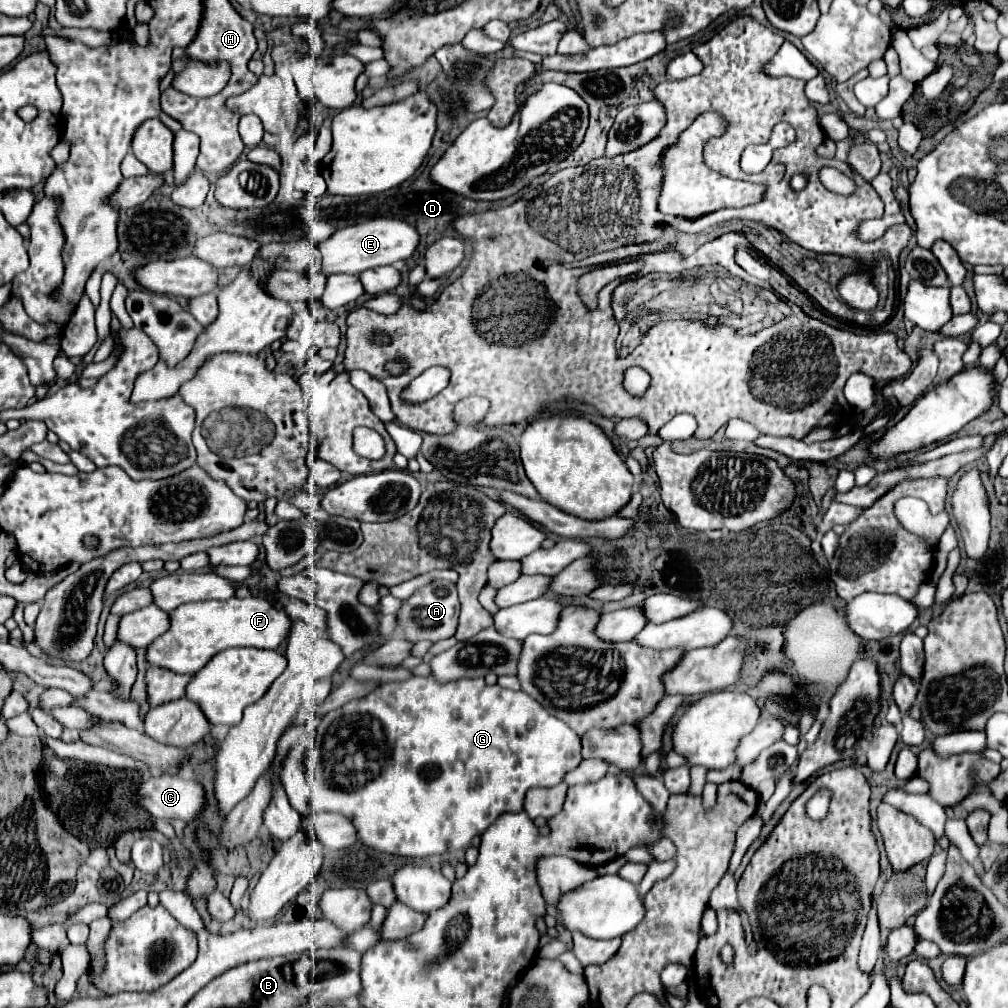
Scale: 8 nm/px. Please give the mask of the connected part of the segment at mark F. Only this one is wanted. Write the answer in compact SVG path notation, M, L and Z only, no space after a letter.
M259 594L225 602L193 602L179 606L171 612L171 630L161 634L147 650L147 662L153 666L169 668L179 674L195 674L209 662L217 652L233 646L269 648L277 650L287 638L291 628L291 618L283 608L277 608L275 600Z

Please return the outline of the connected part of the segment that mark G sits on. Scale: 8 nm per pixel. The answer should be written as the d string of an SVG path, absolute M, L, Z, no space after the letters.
M411 676L405 682L387 682L381 684L377 690L371 694L353 700L333 712L327 712L323 716L323 722L319 724L317 730L317 740L315 746L303 754L301 746L295 744L289 748L285 766L281 770L281 782L283 788L289 796L289 802L299 814L305 814L305 806L311 806L313 812L339 812L343 816L349 816L351 822L357 826L359 840L367 846L373 846L375 850L387 852L387 854L397 854L397 856L409 856L409 858L425 858L433 854L445 854L445 852L455 852L461 848L469 848L471 840L475 836L481 836L501 814L505 812L521 812L523 810L523 800L529 788L549 788L555 786L563 780L563 776L569 770L575 770L579 766L581 758L581 738L565 726L559 718L551 716L537 700L529 698L525 692L515 692L507 688L487 686L483 678L461 678L455 682L439 684L433 676Z

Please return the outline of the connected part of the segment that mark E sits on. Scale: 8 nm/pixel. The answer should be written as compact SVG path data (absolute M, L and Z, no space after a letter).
M371 218L347 228L341 228L333 238L321 244L323 256L323 270L325 274L361 274L369 268L395 264L399 260L409 260L419 246L419 232L415 226L407 224L405 220L395 218Z

